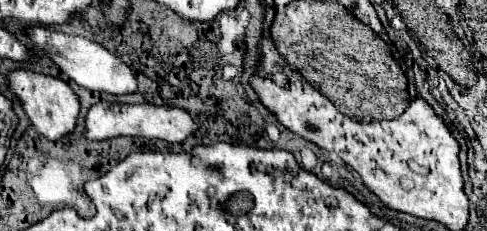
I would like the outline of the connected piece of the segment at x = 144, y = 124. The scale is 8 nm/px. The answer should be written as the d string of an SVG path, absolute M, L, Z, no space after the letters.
M98 102L92 104L86 114L86 138L88 140L110 140L116 136L144 136L154 140L164 140L170 144L182 142L186 136L196 132L194 120L180 108L164 108L152 104L108 104Z

